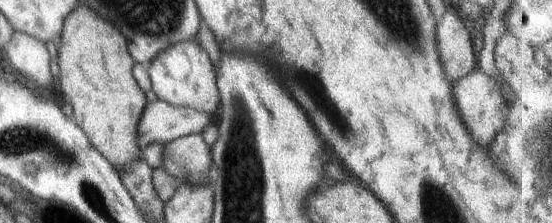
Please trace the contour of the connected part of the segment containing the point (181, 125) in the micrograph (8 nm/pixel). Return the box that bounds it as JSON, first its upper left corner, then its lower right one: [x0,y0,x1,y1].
[136,99,215,151]

